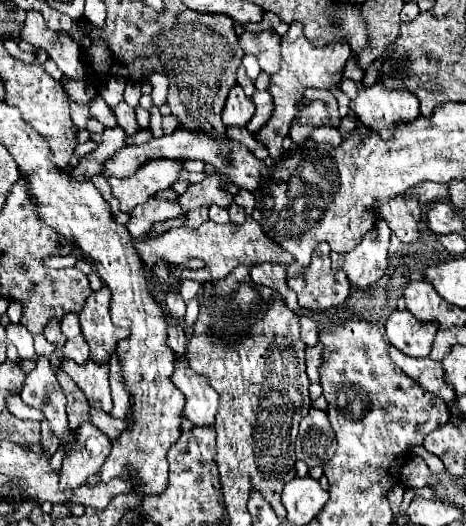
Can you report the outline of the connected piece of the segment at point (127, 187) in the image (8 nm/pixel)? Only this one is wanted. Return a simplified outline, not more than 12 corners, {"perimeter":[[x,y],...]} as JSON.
{"perimeter":[[148,160],[128,178],[108,178],[122,212],[170,188],[182,160]]}

